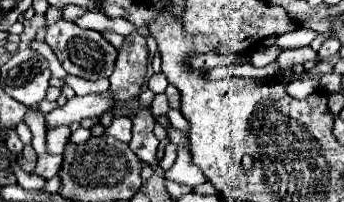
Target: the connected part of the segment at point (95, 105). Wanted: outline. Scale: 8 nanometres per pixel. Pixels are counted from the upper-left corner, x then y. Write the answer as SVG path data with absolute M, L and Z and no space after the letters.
M111 92L105 94L87 94L87 96L73 96L67 100L65 106L59 106L51 110L45 116L45 126L57 128L57 126L69 126L73 122L81 122L85 118L101 116L109 106L113 106L115 100Z

